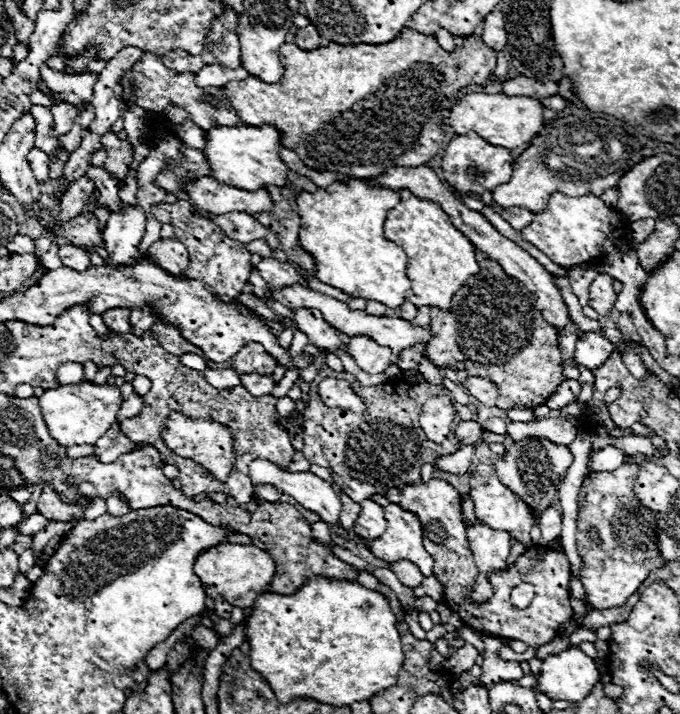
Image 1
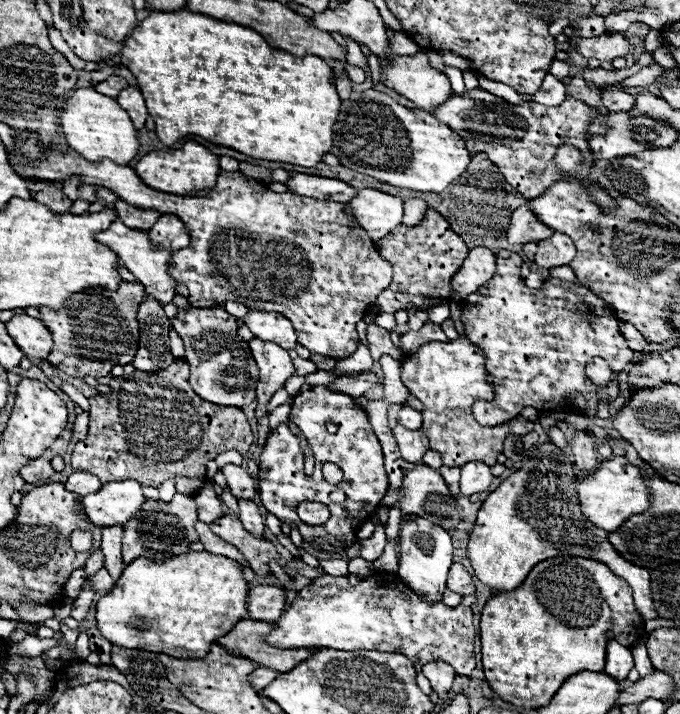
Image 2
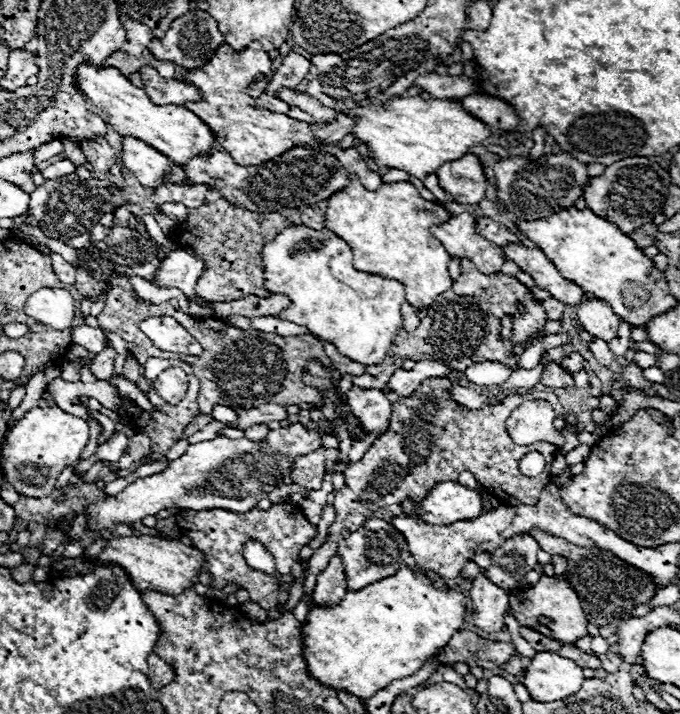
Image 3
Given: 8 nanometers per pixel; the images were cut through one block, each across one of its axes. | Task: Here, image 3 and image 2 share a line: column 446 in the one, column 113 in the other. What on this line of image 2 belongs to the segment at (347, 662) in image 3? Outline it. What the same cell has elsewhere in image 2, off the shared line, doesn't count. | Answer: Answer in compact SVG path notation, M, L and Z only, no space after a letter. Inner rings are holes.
M186 552L164 562L154 562L152 558L136 558L128 564L122 576L116 580L114 588L100 598L96 604L96 622L104 638L114 646L138 648L156 654L168 654L174 658L204 658L210 646L248 616L248 584L242 576L242 564L226 556L210 552Z

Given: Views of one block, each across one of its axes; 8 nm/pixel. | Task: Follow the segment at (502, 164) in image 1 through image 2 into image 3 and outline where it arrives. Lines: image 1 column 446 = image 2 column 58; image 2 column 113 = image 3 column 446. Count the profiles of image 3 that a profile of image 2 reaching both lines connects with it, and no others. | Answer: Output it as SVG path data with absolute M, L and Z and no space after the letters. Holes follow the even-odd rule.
M478 156L450 160L436 170L440 186L452 194L460 204L478 204L484 198L488 180Z

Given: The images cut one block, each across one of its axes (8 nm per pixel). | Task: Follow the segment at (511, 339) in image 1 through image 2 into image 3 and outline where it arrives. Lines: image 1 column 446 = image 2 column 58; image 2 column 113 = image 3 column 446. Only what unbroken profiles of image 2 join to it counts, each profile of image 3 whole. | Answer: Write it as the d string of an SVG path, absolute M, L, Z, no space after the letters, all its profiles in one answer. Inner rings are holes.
M468 258L460 260L460 276L454 280L454 286L446 290L446 294L440 294L434 304L428 308L426 318L420 320L420 326L412 332L406 332L404 328L398 330L388 356L382 365L370 364L366 366L362 376L354 378L354 386L360 388L381 388L386 385L394 373L394 364L402 364L404 360L432 360L446 364L450 370L462 372L464 368L472 364L482 362L500 362L508 366L512 372L518 370L520 356L514 356L514 348L524 342L538 342L542 338L532 340L538 330L542 330L546 324L546 312L542 304L534 298L534 294L518 282L514 276L506 276L502 272L498 274L482 274ZM518 304L522 304L524 314L516 314ZM502 316L512 316L514 326L514 338L504 342L500 338L500 320Z

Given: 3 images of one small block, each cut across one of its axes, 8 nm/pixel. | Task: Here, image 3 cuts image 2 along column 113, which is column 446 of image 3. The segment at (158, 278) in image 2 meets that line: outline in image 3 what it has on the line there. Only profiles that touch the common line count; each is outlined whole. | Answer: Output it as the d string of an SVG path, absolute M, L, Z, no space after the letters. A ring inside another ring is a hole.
M464 212L452 216L446 226L434 226L432 234L442 242L446 252L458 258L470 258L484 274L498 272L506 262L504 250L494 246L494 242L486 242L476 232L476 214Z

